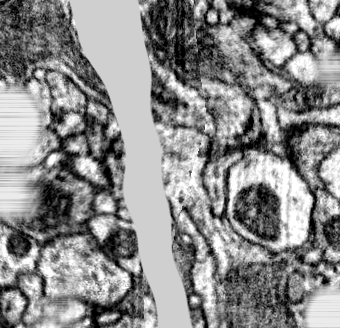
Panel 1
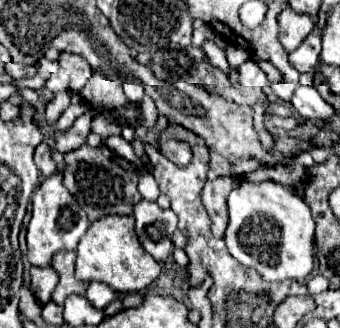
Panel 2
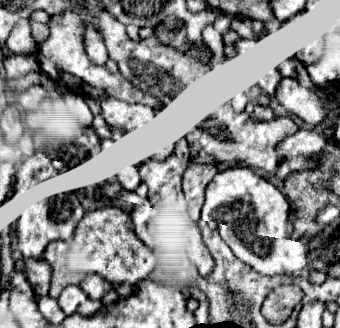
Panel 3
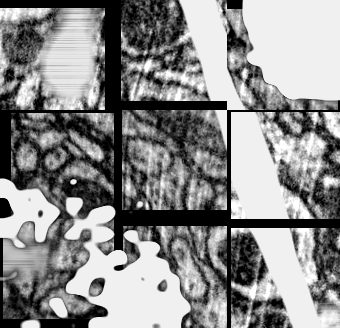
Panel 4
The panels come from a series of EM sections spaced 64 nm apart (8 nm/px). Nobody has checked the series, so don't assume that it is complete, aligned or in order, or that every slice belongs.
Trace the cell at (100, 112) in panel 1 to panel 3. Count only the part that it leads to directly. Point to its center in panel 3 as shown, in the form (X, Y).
(96, 50)

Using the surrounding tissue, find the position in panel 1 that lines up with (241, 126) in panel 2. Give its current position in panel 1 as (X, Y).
(245, 101)

